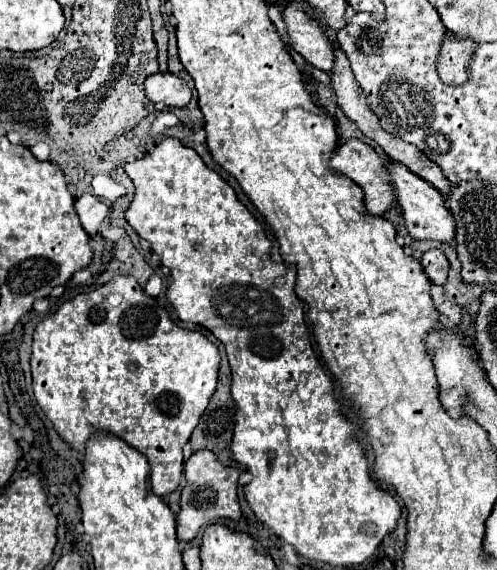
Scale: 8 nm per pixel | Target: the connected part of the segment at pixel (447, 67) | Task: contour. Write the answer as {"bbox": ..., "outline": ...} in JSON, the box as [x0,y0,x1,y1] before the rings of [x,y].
{"bbox":[436,33,478,85],"outline":[[[446,33],[442,39],[442,47],[440,47],[440,55],[436,59],[436,71],[438,77],[446,83],[446,85],[464,85],[470,75],[468,75],[468,65],[474,59],[474,53],[478,49],[478,43],[468,39],[468,37],[460,37],[454,33]]]}

